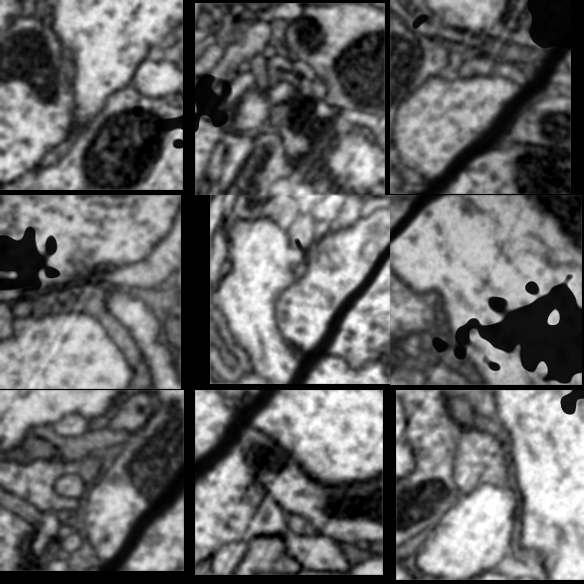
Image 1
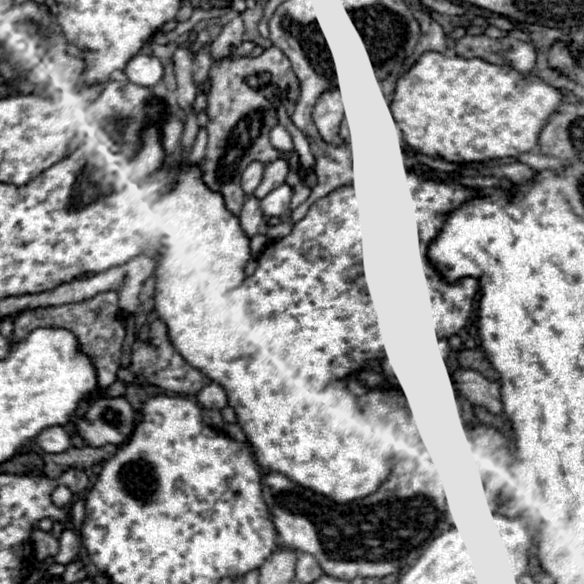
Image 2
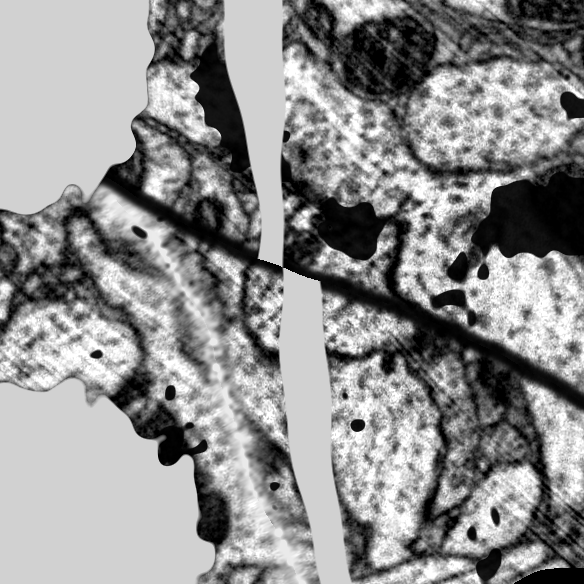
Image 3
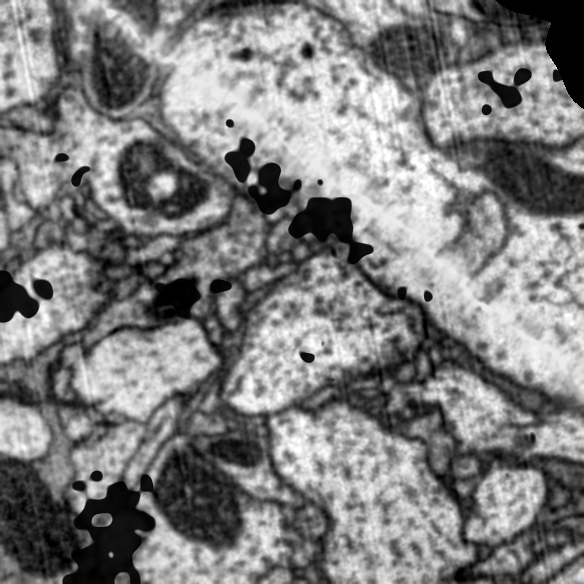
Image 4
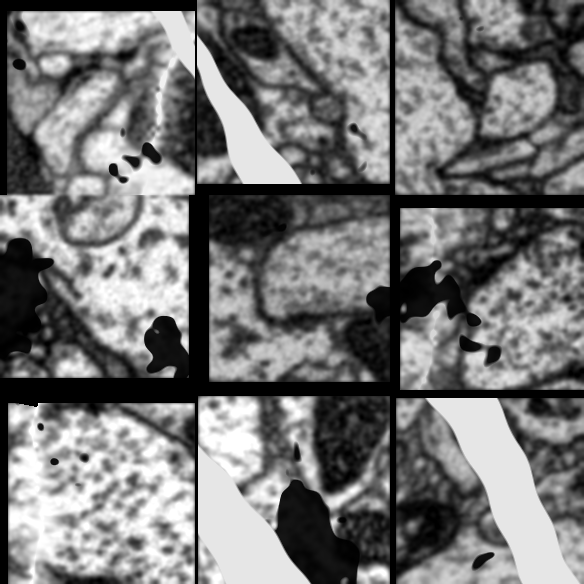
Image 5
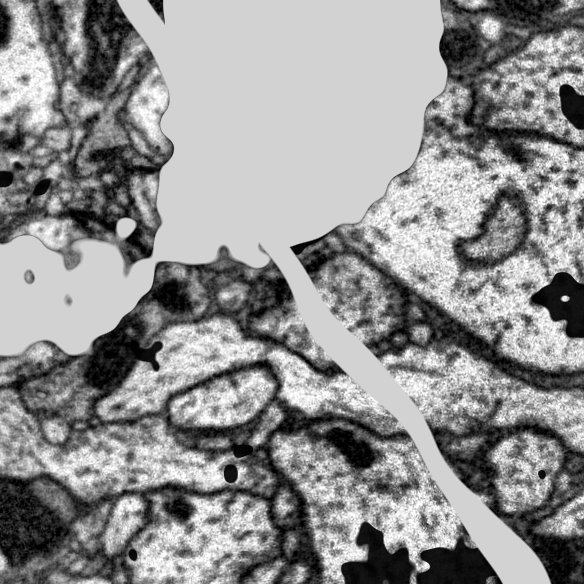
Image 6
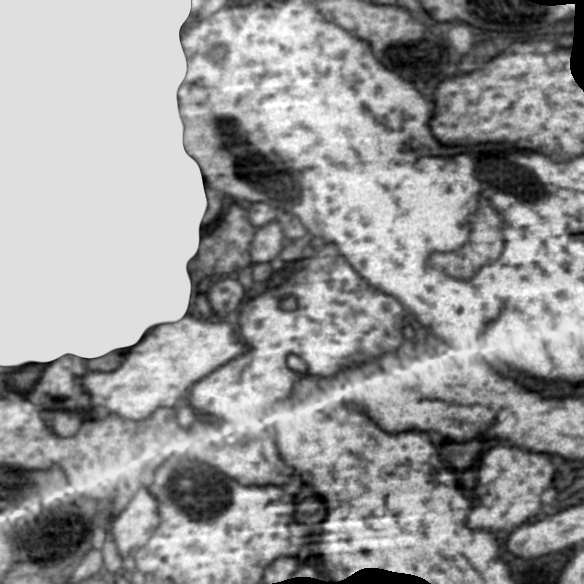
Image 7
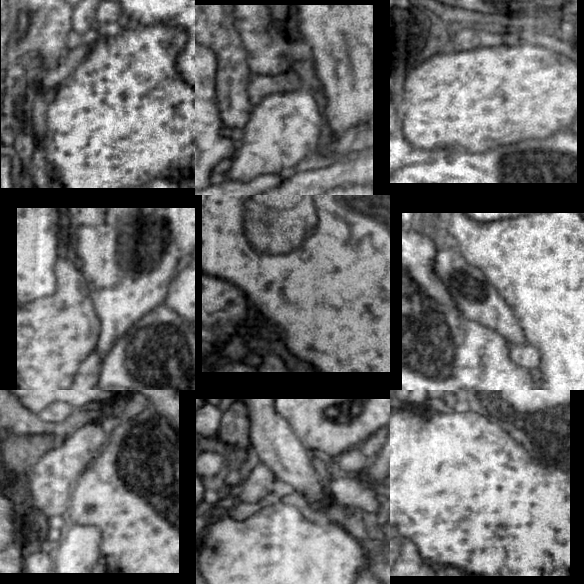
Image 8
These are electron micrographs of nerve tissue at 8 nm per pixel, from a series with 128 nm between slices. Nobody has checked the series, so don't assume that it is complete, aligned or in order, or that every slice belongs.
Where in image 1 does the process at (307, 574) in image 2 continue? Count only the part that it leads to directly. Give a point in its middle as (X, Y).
(300, 525)

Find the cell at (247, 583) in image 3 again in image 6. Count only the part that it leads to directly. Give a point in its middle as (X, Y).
(261, 579)

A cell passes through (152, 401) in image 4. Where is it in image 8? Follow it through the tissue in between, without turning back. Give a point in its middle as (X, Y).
(276, 563)

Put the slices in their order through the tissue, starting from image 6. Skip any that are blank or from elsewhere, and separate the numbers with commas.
6, 7, 4, 5, 8, 3, 1, 2

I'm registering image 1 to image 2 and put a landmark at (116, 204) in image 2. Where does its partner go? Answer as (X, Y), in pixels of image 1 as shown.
(119, 201)

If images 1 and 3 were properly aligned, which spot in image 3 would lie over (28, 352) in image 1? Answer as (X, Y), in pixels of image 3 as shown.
(26, 347)

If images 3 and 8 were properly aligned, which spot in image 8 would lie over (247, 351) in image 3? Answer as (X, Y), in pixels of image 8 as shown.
(63, 176)

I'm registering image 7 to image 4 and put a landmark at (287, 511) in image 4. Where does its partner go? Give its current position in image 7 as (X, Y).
(288, 504)

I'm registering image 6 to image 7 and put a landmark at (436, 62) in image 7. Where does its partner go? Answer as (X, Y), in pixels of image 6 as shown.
(460, 50)

